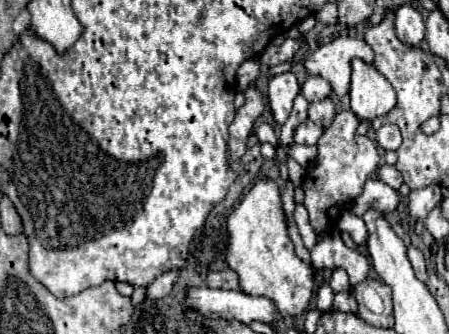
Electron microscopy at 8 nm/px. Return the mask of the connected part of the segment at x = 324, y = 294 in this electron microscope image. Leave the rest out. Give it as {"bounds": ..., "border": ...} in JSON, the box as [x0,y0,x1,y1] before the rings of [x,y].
{"bounds":[315,283,333,313],"border":[[[321,283],[315,291],[315,299],[317,299],[317,311],[319,313],[325,313],[331,309],[331,303],[333,303],[333,289],[329,287],[329,283]]]}

